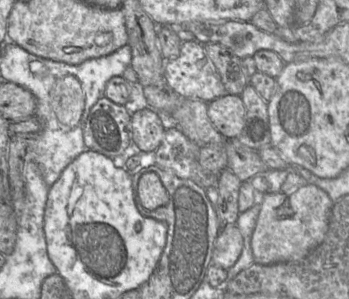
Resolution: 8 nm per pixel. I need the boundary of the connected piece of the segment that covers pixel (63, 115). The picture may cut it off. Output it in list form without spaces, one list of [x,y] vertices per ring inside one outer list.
[[[74,75],[57,79],[51,90],[51,108],[58,121],[67,127],[82,124],[85,95],[80,81]]]

